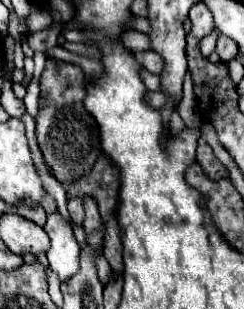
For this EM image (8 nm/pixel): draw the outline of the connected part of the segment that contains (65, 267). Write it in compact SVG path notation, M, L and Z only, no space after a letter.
M58 212L48 216L44 230L52 240L52 246L46 252L50 268L58 274L60 282L68 282L68 278L80 270L80 246L74 238L74 232Z

